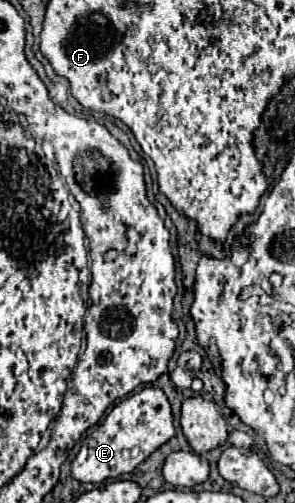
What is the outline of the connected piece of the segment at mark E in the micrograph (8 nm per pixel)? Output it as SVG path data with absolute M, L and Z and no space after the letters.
M145 387L117 403L105 421L91 431L71 463L71 475L81 483L101 483L105 479L115 479L123 473L131 473L173 435L173 415L165 393L155 387Z

